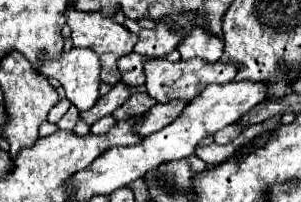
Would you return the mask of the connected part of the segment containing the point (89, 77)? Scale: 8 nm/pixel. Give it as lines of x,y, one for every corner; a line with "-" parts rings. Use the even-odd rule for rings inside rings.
71,48
53,60
47,60
41,52
37,68
41,76
59,80
79,112
89,110
99,98
99,70
99,56
89,48

